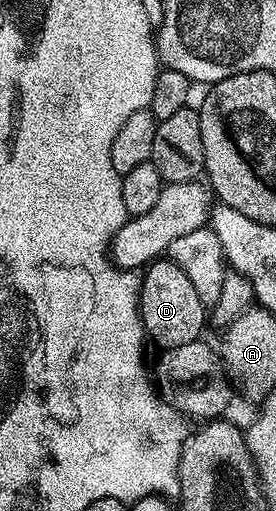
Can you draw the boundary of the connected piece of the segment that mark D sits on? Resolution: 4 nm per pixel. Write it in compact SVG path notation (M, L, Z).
M168 258L154 260L144 269L140 282L141 327L144 328L146 337L158 344L158 349L187 346L187 342L202 339L201 331L207 328L207 306L199 302L199 294L195 294L195 286L191 286L187 274L179 270L175 261Z

